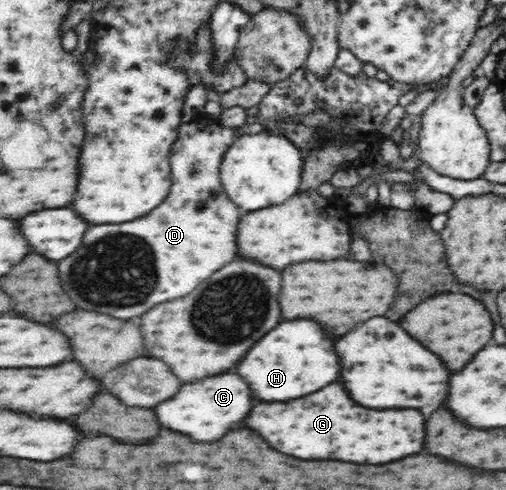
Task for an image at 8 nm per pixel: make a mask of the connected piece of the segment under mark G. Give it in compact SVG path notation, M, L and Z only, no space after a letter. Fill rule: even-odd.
M331 384L317 394L297 398L295 402L281 404L261 404L255 408L251 418L251 426L259 428L263 438L283 454L297 456L301 460L341 460L341 462L365 462L365 464L381 464L381 462L397 462L407 458L409 454L423 452L421 438L425 438L425 418L417 410L371 410L365 406L357 406L341 386Z

